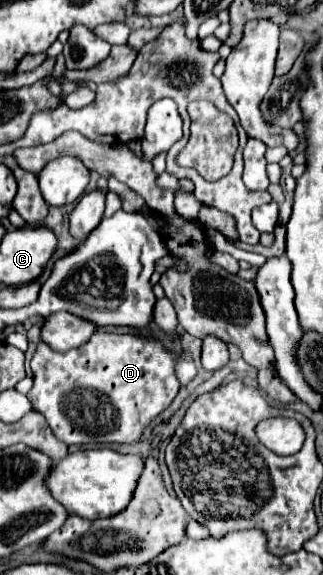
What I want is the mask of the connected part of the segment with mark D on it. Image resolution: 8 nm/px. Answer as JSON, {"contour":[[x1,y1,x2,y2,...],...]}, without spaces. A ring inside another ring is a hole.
{"contour":[[95,333,85,345,69,349,67,353,55,353,47,345,39,343,31,359,35,385,27,393,35,411,43,413,51,431,57,439,67,445,85,443,135,443,143,429,159,415,179,391,179,381,175,377,175,365,179,361,191,361,191,355,175,353,155,339,145,339,137,335,117,335,117,333]]}

